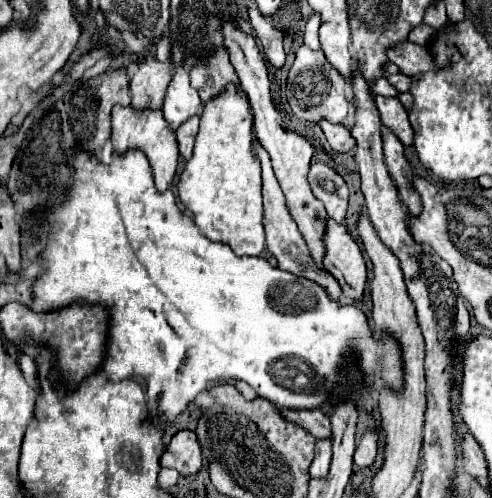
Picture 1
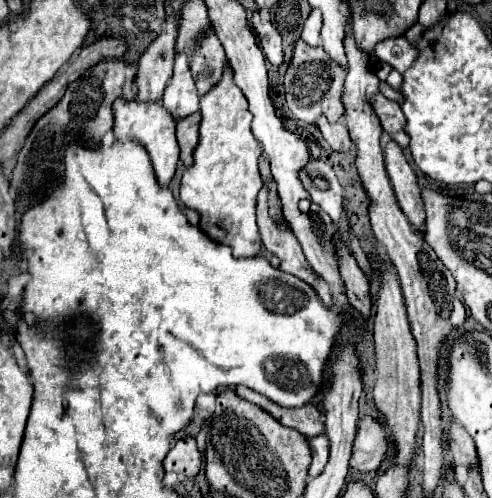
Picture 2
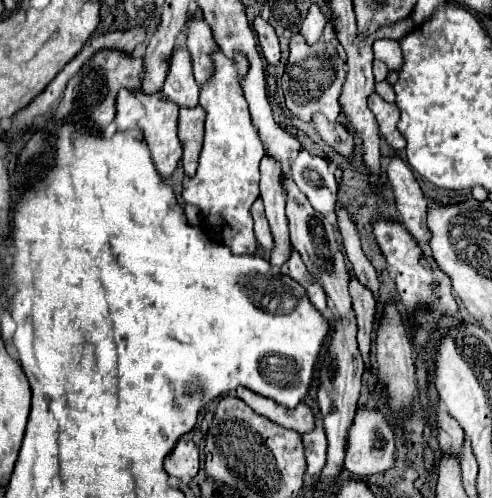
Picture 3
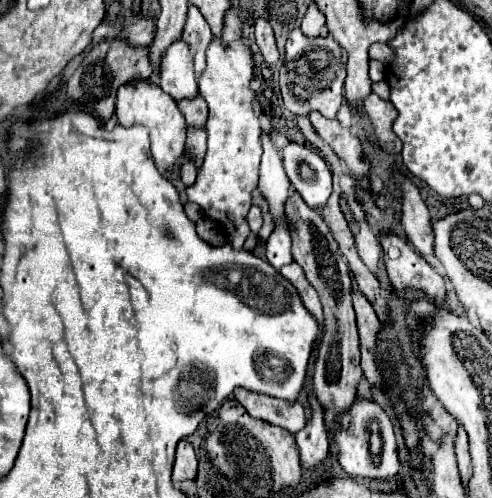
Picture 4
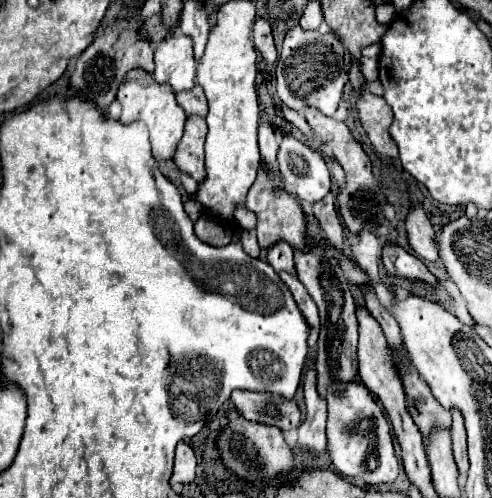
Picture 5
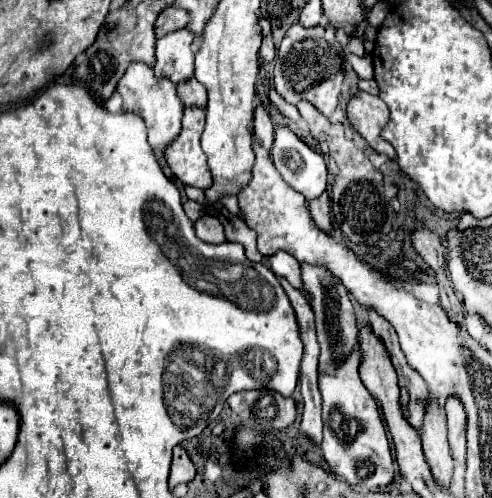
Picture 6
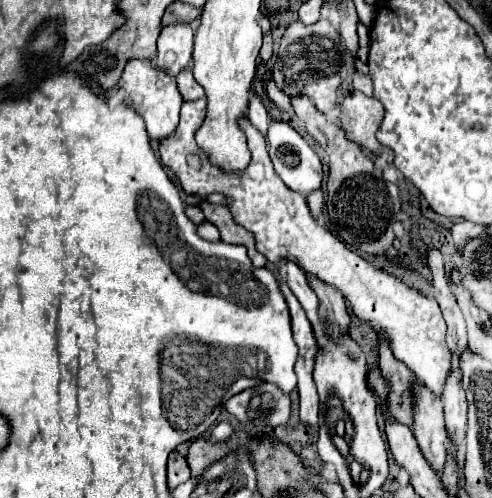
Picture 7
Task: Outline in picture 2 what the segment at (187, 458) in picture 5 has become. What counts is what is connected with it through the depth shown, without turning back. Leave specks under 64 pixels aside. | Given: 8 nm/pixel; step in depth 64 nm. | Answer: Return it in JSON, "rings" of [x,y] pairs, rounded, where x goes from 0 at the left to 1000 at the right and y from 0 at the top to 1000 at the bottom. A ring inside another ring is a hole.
{"rings":[[[394,880],[362,884],[333,920],[337,948],[358,948],[382,960],[398,956],[407,948],[407,936],[411,936],[411,912],[402,908]]]}

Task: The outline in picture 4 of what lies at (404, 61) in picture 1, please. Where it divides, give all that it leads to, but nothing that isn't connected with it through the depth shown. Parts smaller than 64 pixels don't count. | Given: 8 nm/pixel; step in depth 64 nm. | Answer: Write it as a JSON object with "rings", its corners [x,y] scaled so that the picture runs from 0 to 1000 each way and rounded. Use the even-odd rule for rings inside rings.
{"rings":[[[756,88],[748,100],[750,114],[756,120],[768,120],[783,131],[793,129],[801,120],[801,104],[785,88]]]}

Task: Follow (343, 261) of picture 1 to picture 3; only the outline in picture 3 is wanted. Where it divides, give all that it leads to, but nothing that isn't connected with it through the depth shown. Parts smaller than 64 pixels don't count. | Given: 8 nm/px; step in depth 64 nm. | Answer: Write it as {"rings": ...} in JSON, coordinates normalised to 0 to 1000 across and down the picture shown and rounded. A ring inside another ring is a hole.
{"rings":[[[724,558],[711,562],[711,594],[715,594],[720,627],[728,635],[728,695],[744,739],[752,739],[752,695],[756,695],[752,671],[760,659],[764,606],[760,606],[760,594],[748,590],[748,582]]]}

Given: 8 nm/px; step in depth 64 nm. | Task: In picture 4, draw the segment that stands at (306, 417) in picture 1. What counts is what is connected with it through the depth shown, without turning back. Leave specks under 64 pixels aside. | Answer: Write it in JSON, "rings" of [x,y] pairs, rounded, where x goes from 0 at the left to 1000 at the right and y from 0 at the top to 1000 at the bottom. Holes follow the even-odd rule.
{"rings":[[[496,779],[476,783],[476,803],[484,811],[492,811],[508,835],[537,843],[545,851],[569,855],[593,871],[602,871],[602,867],[610,867],[610,859],[618,859],[622,835],[618,835],[618,815],[610,807],[585,811],[581,803],[553,799],[541,791],[520,791],[520,787],[508,787]]]}

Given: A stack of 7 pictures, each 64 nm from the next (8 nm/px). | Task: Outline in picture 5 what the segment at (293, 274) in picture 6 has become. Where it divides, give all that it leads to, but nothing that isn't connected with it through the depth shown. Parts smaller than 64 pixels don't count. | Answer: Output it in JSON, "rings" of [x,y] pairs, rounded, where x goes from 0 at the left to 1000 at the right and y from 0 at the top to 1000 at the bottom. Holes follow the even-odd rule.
{"rings":[[[561,490],[561,498],[545,498],[545,530],[561,546],[602,550],[602,538],[598,538],[598,502],[585,498],[585,490]]]}

